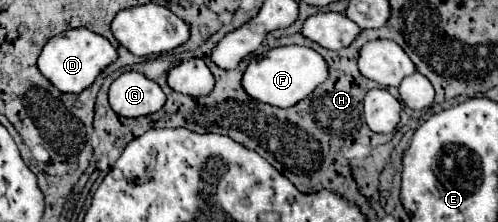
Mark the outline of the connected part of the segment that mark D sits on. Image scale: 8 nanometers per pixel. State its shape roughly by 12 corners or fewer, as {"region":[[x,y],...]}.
{"region":[[65,30],[37,68],[57,90],[79,94],[117,60],[107,38]]}

